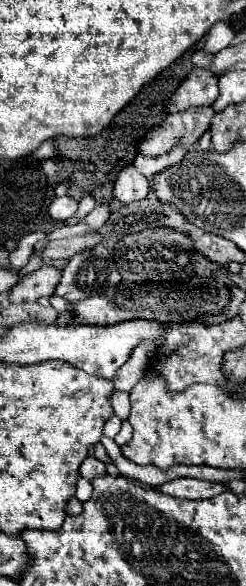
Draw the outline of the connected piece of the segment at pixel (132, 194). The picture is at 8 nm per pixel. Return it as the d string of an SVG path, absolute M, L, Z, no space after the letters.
M127 165L117 175L113 195L121 203L133 203L133 201L145 199L149 193L149 187L151 187L149 179L143 173L139 173L133 165Z

